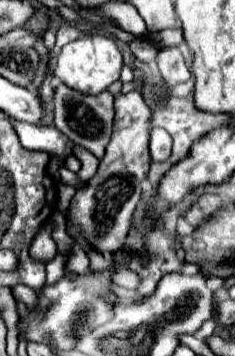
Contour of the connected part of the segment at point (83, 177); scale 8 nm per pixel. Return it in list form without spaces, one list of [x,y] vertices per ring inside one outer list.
[[[73,145],[73,155],[81,161],[81,169],[79,169],[77,177],[79,177],[79,181],[85,185],[85,183],[95,175],[99,161],[95,159],[95,155],[91,155],[91,153],[89,153],[85,147],[81,147],[81,145]]]

